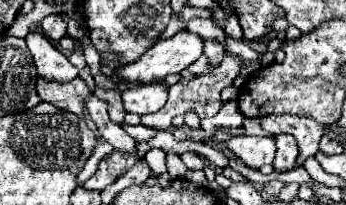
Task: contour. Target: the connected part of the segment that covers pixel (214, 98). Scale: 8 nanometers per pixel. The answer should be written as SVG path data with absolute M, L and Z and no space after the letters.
M224 54L224 60L220 62L218 68L210 68L210 72L200 74L194 80L180 80L174 86L170 86L168 102L158 112L142 116L140 124L146 126L146 128L154 128L154 130L168 130L168 128L172 128L172 118L178 116L178 114L196 112L200 118L212 118L222 108L220 90L226 88L226 86L232 86L232 80L236 78L240 68L244 68L244 66L250 68L250 70L258 70L260 68L260 60L244 60L244 58L234 56L234 54Z

